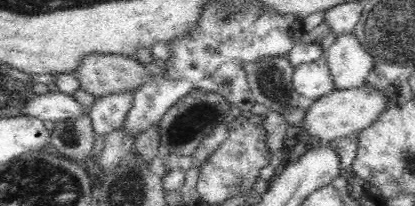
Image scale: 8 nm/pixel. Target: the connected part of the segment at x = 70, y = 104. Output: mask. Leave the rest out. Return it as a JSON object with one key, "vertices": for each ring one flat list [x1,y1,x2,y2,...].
{"vertices":[[62,92,39,95,36,99,28,102,23,116,40,119,40,121,61,122,64,119,77,119,85,115,84,107,74,95,68,95]]}

